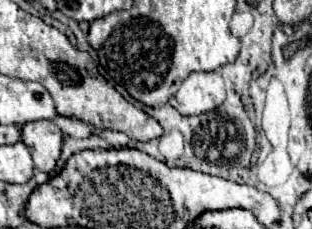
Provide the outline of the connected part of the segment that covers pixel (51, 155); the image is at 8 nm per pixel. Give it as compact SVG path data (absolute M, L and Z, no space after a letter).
M35 120L23 124L21 140L29 148L33 162L43 172L53 172L63 144L63 132L51 120Z

